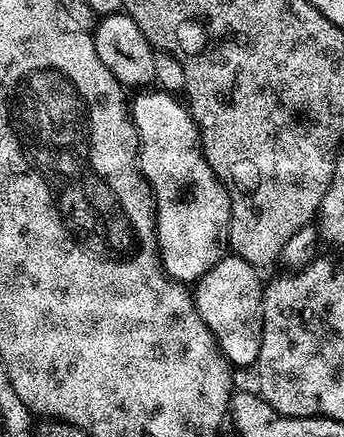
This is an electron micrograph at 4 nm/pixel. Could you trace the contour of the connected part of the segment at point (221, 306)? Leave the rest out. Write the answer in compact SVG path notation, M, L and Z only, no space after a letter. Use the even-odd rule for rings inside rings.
M227 253L219 263L212 265L193 288L194 308L204 325L213 333L222 350L222 356L235 368L253 368L258 361L262 340L262 288L259 268L240 256Z

